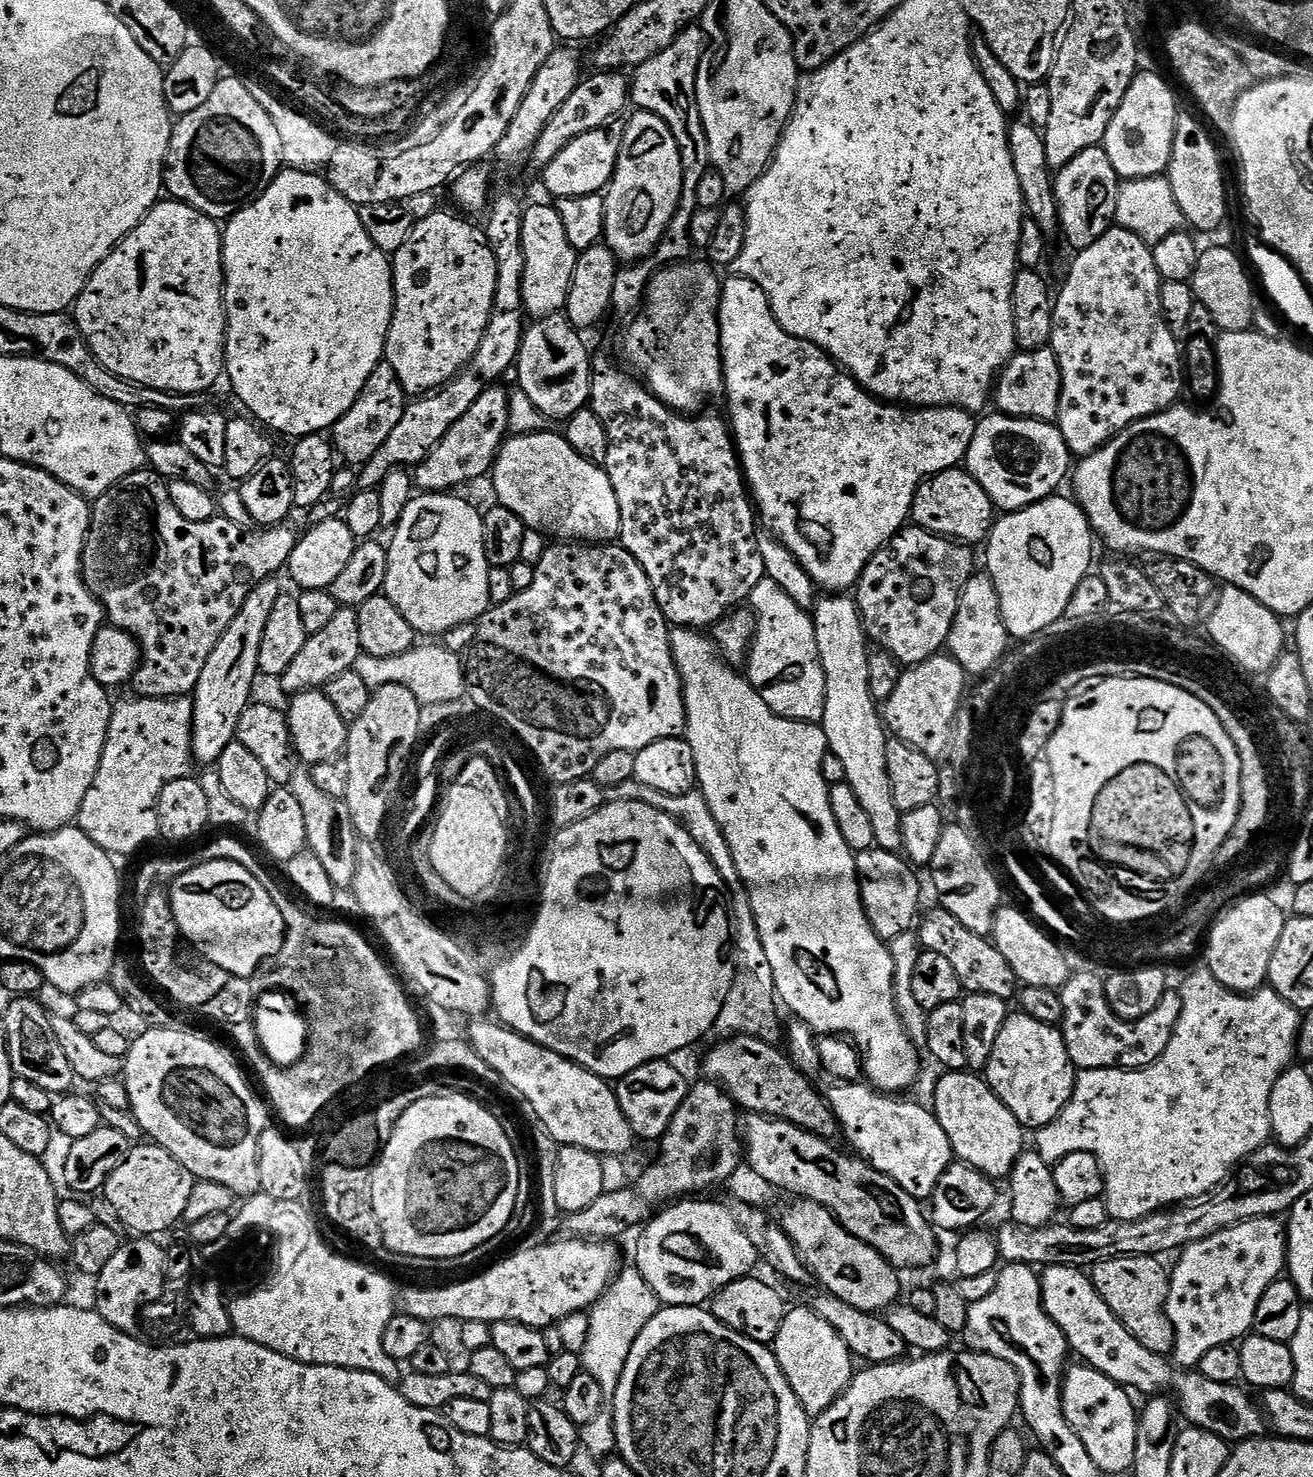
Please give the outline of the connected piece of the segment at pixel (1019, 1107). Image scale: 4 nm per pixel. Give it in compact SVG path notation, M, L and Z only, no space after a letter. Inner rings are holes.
M1023 1014L1009 1015L1006 1026L1002 1026L1002 1034L998 1034L998 1042L994 1042L994 1054L990 1054L986 1069L986 1079L994 1094L1028 1130L1045 1128L1054 1122L1054 1118L1058 1118L1060 1111L1070 1102L1077 1075L1072 1059L1066 1054L1063 1032L1042 1022L1034 1022L1034 1018Z

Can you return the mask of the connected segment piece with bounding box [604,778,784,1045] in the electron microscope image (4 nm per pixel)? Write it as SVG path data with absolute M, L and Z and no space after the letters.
M635 778L622 782L621 785L604 789L605 804L616 804L620 800L642 802L646 806L654 806L654 810L662 810L662 814L670 814L680 825L688 831L690 838L698 842L704 853L710 858L711 864L717 870L723 884L727 887L729 904L733 918L733 960L735 962L734 982L719 1011L718 1018L711 1033L719 1039L744 1035L756 1037L760 1041L779 1045L784 1036L784 1024L780 1022L780 1006L774 986L773 970L767 960L766 950L763 949L759 937L757 923L754 922L753 908L750 906L749 892L734 863L729 843L725 835L710 813L710 806L706 806L706 798L699 787L692 788L686 794L662 794L662 790L654 790Z

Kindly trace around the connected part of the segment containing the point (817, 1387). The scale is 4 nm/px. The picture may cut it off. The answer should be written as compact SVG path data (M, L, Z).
M808 1306L785 1311L774 1351L786 1382L790 1382L790 1390L794 1390L798 1402L812 1418L821 1416L848 1389L854 1375L852 1351L842 1342L838 1330Z

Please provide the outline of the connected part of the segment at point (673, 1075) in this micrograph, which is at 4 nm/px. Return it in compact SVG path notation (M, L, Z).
M668 1058L651 1060L638 1066L638 1070L630 1070L630 1074L615 1081L618 1106L622 1106L622 1114L626 1116L626 1122L630 1122L630 1130L634 1130L634 1134L641 1141L656 1142L664 1136L674 1114L678 1112L678 1106L682 1106L688 1093L690 1080L687 1080L672 1063Z

